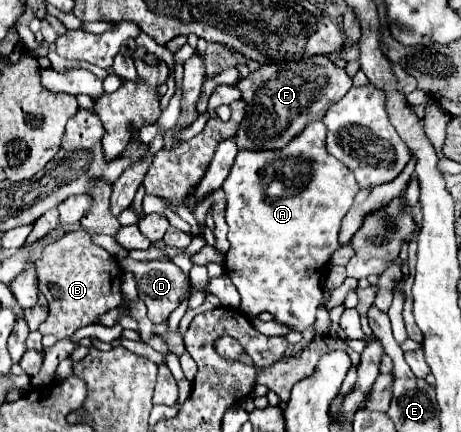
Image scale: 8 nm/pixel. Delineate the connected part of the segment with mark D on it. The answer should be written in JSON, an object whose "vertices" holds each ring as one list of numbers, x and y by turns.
{"vertices":[[130,256,120,260,120,266,124,272,132,272,136,278,136,286,138,286,138,294,144,300,146,308,148,308,148,318,154,324,162,324,168,320,168,316,180,306,180,302,190,296,192,292,192,282,190,276,186,272,182,272,174,262,170,260,154,260,154,262,138,262,132,260]]}

